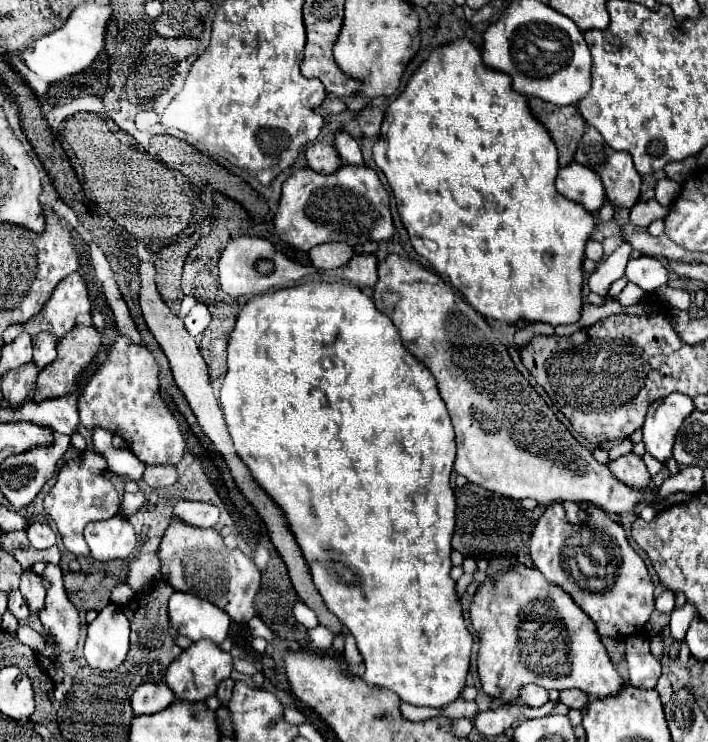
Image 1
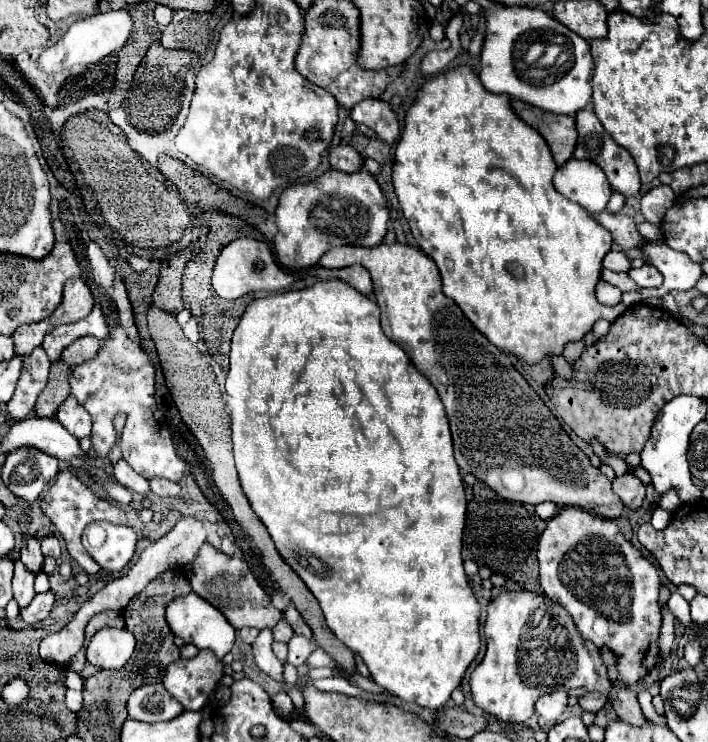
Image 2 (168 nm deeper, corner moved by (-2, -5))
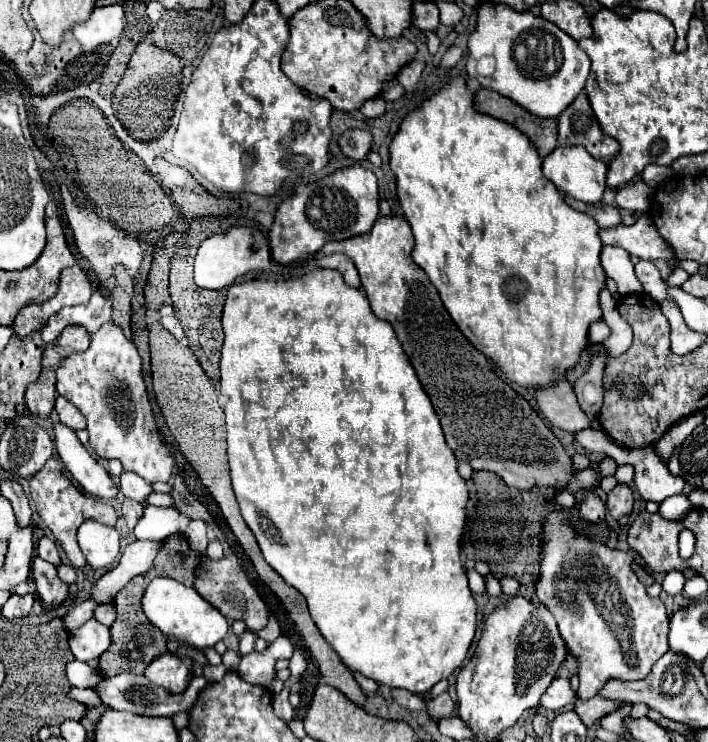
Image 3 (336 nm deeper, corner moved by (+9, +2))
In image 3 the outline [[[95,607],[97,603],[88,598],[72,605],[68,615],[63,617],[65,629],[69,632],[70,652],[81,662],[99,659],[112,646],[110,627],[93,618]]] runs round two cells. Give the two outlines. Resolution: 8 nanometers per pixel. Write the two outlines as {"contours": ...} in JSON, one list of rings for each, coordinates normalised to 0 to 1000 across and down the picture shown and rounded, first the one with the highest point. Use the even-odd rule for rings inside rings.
{"contours":[[[[127,806],[117,809],[117,811],[112,814],[102,815],[96,829],[93,827],[93,830],[89,832],[92,848],[96,852],[106,852],[106,848],[112,848],[121,837],[131,834],[134,818],[137,818],[137,813],[129,810]]],[[[133,833],[126,834],[112,848],[106,848],[106,852],[97,852],[97,871],[99,879],[110,891],[140,888],[158,871],[155,845]]]]}

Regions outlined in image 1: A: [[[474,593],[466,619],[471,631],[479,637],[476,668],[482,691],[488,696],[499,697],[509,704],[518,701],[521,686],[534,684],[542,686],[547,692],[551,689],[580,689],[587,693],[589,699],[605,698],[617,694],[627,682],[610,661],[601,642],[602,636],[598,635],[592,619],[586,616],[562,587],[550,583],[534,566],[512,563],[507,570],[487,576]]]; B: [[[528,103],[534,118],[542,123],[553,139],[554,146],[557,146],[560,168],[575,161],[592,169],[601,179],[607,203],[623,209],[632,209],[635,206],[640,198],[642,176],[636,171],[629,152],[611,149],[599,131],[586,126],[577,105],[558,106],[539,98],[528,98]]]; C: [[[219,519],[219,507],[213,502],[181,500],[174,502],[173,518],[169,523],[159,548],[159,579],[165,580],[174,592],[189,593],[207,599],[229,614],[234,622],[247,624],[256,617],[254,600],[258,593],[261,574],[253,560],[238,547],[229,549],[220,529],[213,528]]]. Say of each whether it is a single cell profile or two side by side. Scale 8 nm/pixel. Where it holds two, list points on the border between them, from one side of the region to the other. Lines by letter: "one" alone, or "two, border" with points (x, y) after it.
A: one
B: two, border (587, 127), (576, 147), (573, 156), (574, 160)
C: two, border (173, 517), (179, 517), (189, 525), (212, 527)

